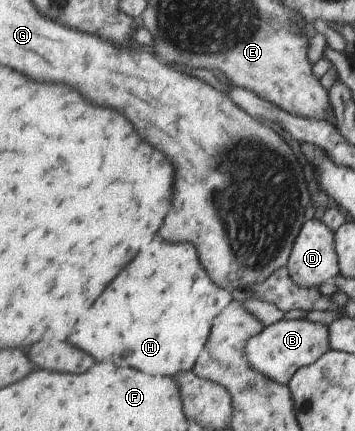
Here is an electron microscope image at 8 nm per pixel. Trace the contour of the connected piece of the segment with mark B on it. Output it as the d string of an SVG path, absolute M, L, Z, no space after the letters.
M279 320L263 327L259 334L247 339L243 347L248 365L277 384L287 384L290 376L302 366L315 362L330 349L326 324L299 320Z

